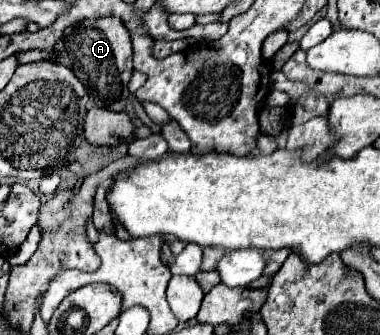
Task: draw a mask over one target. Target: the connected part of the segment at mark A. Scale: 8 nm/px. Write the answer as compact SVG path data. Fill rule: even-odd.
M116 16L86 18L74 26L68 26L52 50L28 50L20 54L22 64L32 60L56 60L58 64L68 66L86 86L96 106L108 108L112 112L122 112L126 108L130 96L128 80L134 68L132 68L130 34L120 18Z

